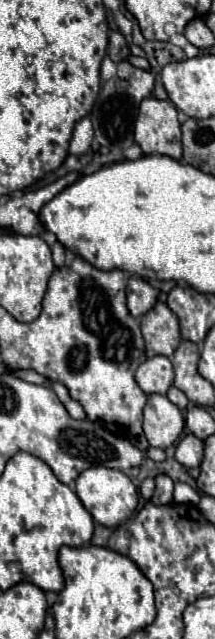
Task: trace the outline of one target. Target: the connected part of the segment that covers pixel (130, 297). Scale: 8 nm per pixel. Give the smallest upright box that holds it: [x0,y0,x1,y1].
[127,277,159,317]

